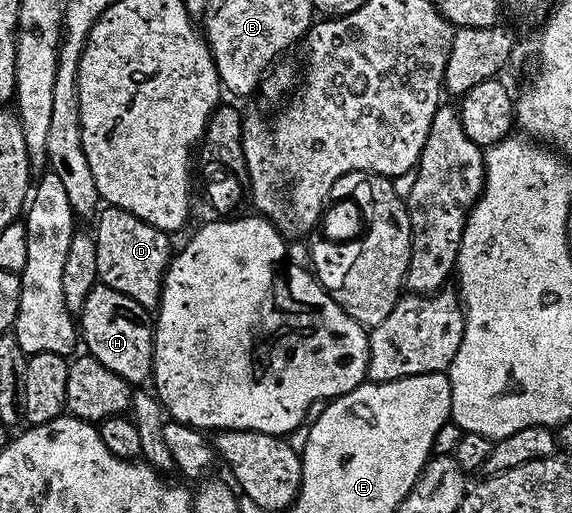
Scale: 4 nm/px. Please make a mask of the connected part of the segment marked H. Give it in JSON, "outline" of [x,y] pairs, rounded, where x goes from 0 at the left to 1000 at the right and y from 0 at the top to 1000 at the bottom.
{"outline":[[[170,556],[152,569],[138,614],[138,659],[147,680],[180,717],[194,717],[201,733],[215,733],[227,749],[253,749],[267,725],[267,632],[262,606],[250,602],[229,577],[201,569],[192,558]]]}

